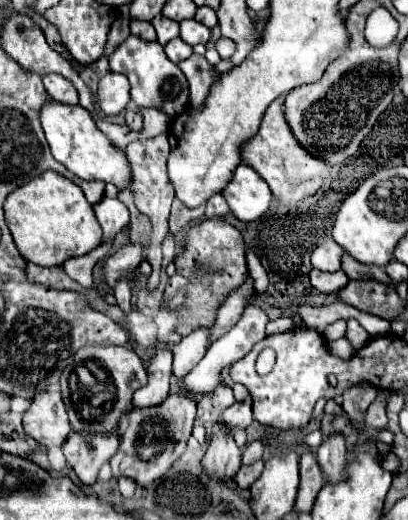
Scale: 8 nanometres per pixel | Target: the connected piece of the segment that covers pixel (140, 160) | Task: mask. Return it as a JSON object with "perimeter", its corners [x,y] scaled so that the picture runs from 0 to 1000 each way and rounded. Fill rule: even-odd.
{"perimeter":[[[377,263],[368,271],[328,271],[309,283],[309,298],[314,298],[314,313],[324,325],[324,375],[328,375],[328,390],[338,398],[343,410],[363,413],[377,444],[373,456],[358,471],[358,502],[373,510],[373,525],[363,533],[363,560],[382,560],[392,548],[392,510],[397,510],[397,483],[392,483],[392,467],[412,448],[412,413],[417,413],[417,394],[426,383],[426,360],[412,344],[407,333],[407,310],[412,310],[412,294],[417,294],[417,279],[407,263]]]}

